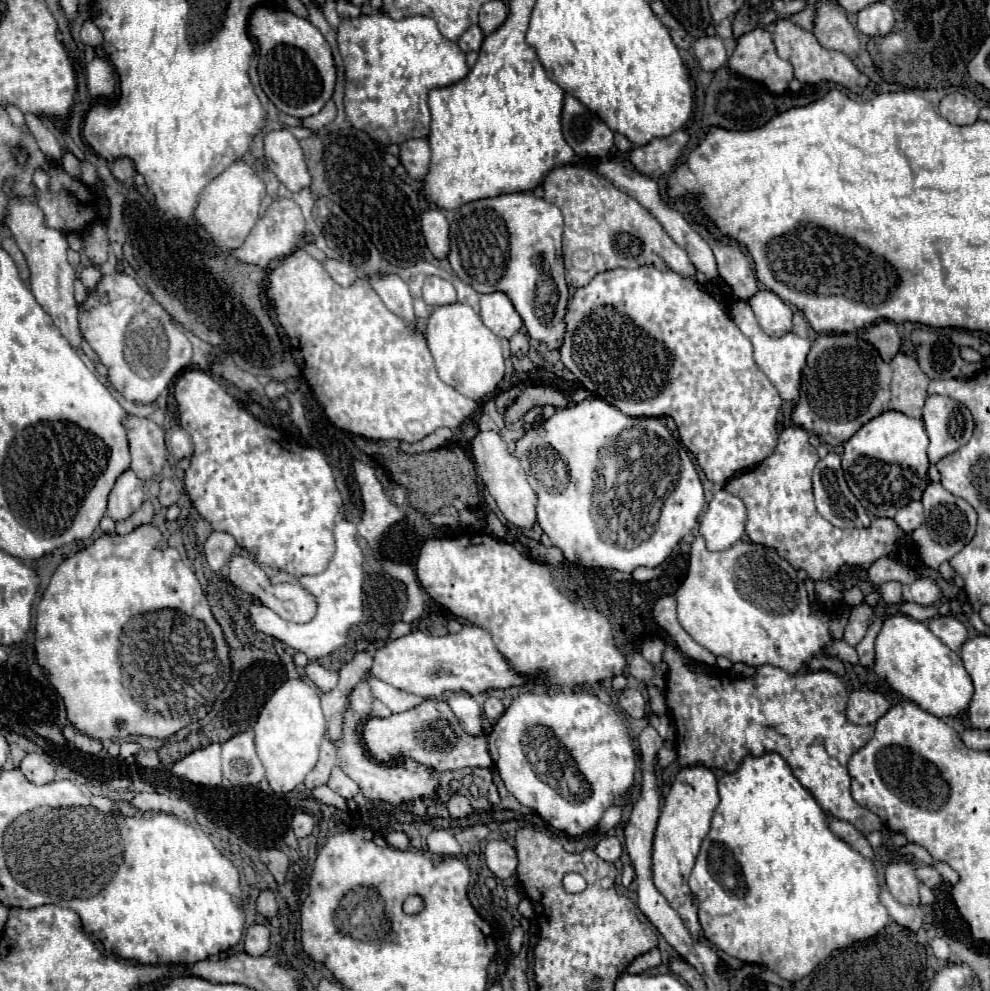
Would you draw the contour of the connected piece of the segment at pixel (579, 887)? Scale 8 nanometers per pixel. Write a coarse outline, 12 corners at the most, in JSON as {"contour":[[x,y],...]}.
{"contour":[[580,874],[564,876],[566,892],[582,892],[586,882]]}

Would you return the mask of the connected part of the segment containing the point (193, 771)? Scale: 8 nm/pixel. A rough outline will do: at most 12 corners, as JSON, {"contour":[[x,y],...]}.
{"contour":[[220,744],[176,760],[172,772],[202,786],[222,782]]}

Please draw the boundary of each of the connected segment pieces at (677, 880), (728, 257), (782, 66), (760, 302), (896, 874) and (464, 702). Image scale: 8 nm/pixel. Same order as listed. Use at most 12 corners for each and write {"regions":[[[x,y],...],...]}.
{"regions":[[[706,766],[676,774],[652,848],[654,884],[702,938],[688,876],[718,806]],[[690,224],[710,244],[720,278],[748,300],[758,290],[746,254],[714,240],[702,224]],[[756,28],[738,40],[730,68],[784,94],[792,64]],[[772,290],[748,304],[760,328],[780,338],[792,330],[792,310]],[[908,862],[886,866],[886,886],[900,904],[920,904]],[[452,692],[448,706],[464,732],[482,734],[480,706],[466,692]]]}

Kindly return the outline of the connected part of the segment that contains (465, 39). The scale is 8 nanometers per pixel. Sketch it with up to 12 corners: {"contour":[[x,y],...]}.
{"contour":[[480,26],[460,36],[458,46],[464,52],[478,50],[484,42]]}

